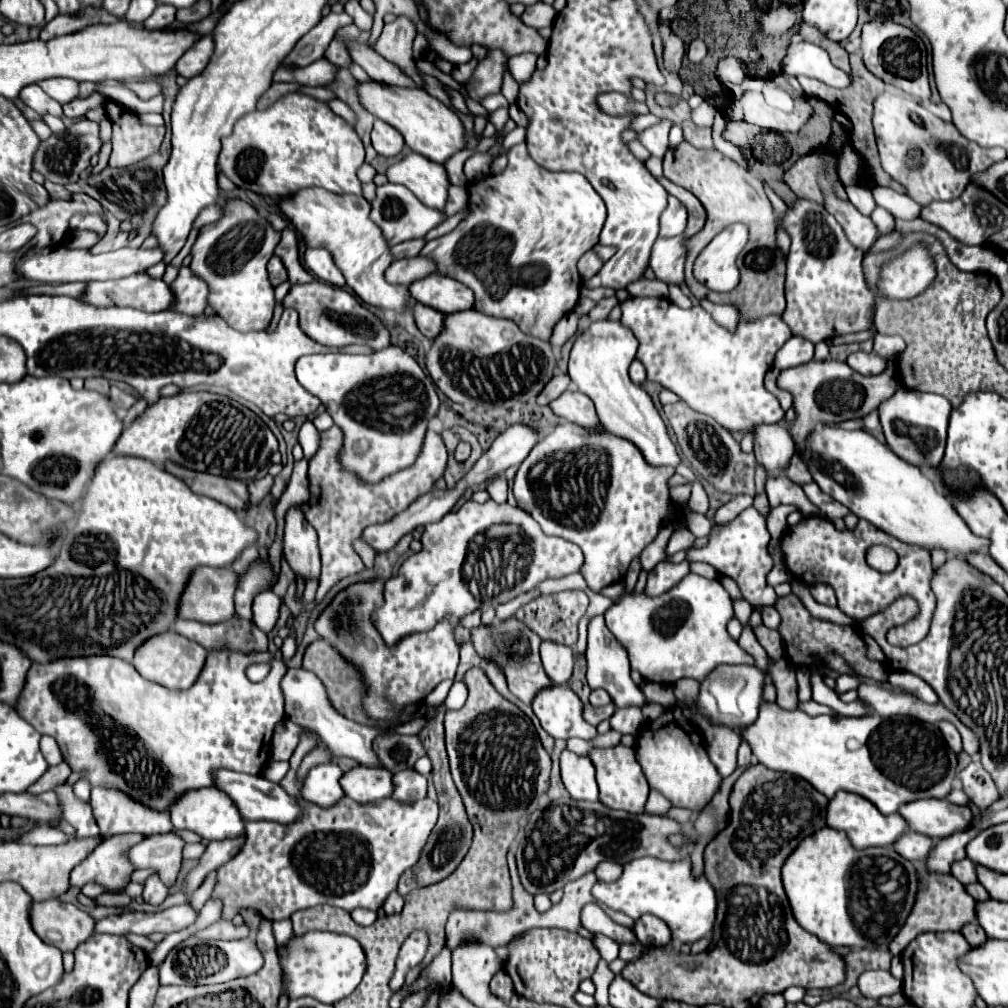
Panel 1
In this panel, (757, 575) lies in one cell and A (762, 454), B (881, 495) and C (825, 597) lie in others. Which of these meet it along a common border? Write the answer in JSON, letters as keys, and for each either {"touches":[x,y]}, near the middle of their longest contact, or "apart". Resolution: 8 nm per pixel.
{"A":"apart","B":"apart","C":"apart"}

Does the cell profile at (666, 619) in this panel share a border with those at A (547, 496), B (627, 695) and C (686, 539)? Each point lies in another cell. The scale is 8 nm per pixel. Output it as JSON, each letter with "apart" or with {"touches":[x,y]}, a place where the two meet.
{"A":{"touches":[610,584]},"B":{"touches":[618,641]},"C":"apart"}

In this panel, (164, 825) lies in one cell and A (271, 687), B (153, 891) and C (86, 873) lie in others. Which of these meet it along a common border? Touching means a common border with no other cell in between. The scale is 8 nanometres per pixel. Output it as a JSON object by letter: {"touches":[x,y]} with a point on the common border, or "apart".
{"A":{"touches":[130,798]},"B":"apart","C":{"touches":[124,833]}}

